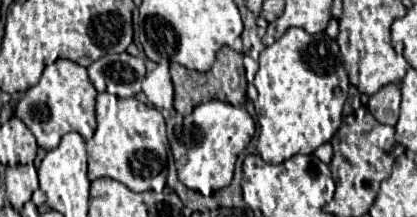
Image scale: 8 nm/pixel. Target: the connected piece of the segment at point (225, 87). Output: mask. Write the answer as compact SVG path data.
M223 47L217 53L217 61L211 67L211 73L205 73L205 75L189 71L179 63L171 63L171 79L173 79L174 86L174 108L183 117L192 113L195 105L199 105L201 101L219 99L219 101L227 101L231 105L243 105L247 101L247 95L245 95L247 81L245 81L245 69L243 69L243 55L233 51L231 47Z

